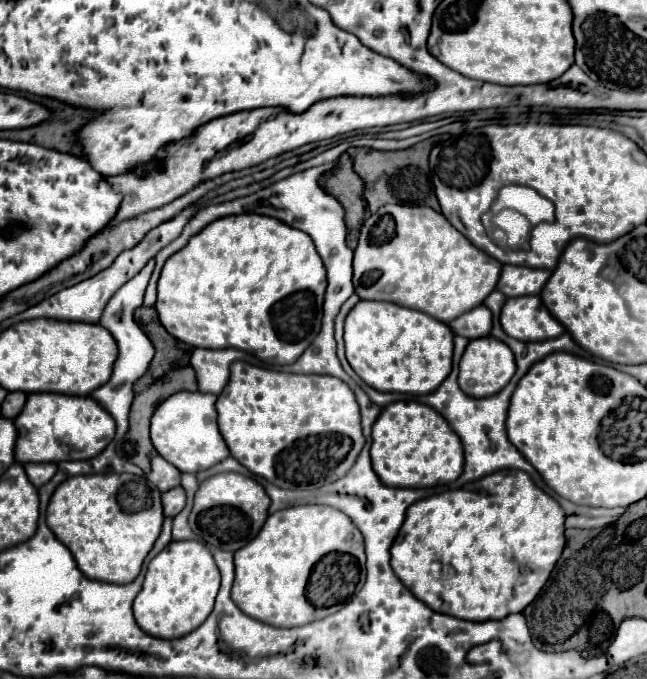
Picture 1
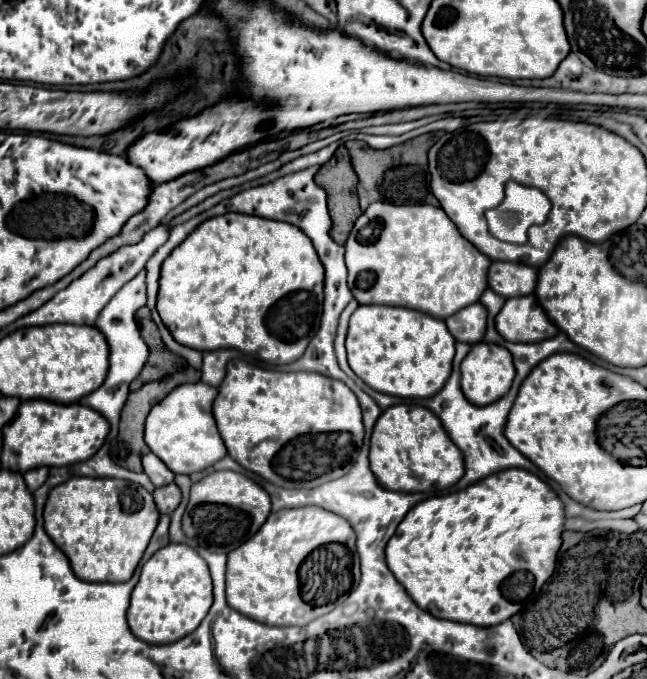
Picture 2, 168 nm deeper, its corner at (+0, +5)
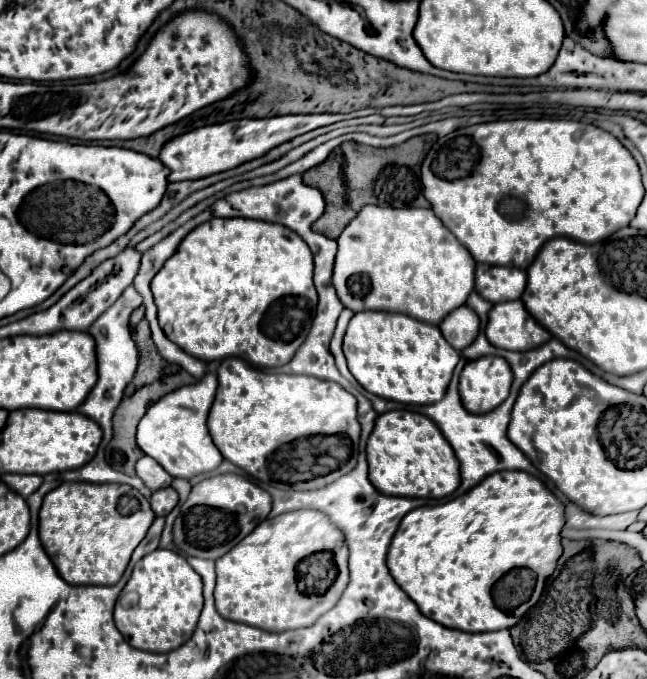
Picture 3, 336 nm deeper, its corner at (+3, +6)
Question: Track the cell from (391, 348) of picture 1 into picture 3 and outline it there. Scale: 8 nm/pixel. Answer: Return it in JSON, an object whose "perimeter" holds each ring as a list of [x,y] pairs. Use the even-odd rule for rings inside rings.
{"perimeter":[[[369,310],[355,314],[343,340],[343,352],[355,380],[371,394],[401,404],[435,404],[451,382],[459,352],[447,344],[441,330],[405,314]]]}

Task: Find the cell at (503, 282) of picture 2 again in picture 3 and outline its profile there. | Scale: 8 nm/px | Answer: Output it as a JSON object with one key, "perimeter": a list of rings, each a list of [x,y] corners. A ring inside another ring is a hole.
{"perimeter":[[[477,264],[475,292],[491,304],[519,300],[525,290],[525,270],[513,266]]]}

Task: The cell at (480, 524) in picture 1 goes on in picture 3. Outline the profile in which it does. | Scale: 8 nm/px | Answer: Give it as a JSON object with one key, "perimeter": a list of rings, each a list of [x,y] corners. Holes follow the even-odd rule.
{"perimeter":[[[495,472],[469,492],[437,506],[411,510],[399,524],[387,568],[399,588],[431,620],[463,632],[495,632],[517,624],[522,616],[539,603],[547,578],[555,572],[561,556],[561,528],[565,524],[563,502],[535,476],[527,472]],[[513,568],[533,570],[533,594],[530,601],[512,612],[499,610],[493,600],[493,586]]]}

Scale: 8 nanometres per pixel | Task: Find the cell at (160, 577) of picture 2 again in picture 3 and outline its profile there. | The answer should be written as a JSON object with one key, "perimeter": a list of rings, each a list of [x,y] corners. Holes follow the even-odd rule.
{"perimeter":[[[153,550],[143,556],[115,604],[115,626],[123,638],[137,650],[171,652],[185,644],[199,620],[203,608],[203,582],[183,556],[173,550]]]}

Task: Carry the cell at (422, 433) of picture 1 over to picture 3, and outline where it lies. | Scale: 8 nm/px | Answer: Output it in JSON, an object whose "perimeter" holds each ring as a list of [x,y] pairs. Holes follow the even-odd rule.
{"perimeter":[[[409,410],[385,412],[367,440],[369,480],[381,494],[441,500],[459,486],[459,462],[441,430],[423,414]]]}

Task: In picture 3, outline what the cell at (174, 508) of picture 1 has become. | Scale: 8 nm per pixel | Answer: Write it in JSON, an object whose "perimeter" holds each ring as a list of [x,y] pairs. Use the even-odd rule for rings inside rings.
{"perimeter":[[[161,488],[161,490],[153,492],[149,502],[151,502],[155,516],[167,516],[179,502],[179,494],[173,488]]]}

